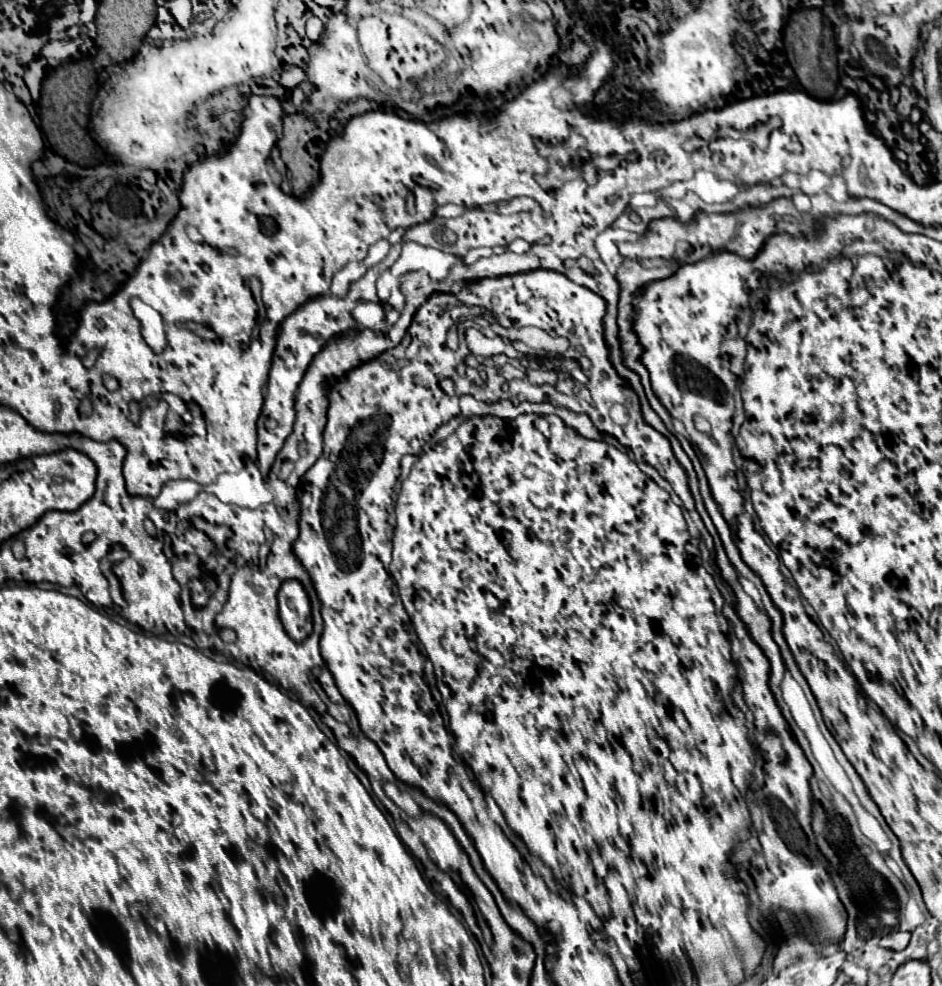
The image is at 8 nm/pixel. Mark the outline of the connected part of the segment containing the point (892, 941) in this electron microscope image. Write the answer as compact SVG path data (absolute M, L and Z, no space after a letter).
M893 930L891 934L887 934L887 936L883 936L883 938L881 938L879 946L881 946L881 948L889 948L889 950L899 952L899 950L905 950L905 948L907 948L909 938L911 938L911 934L909 934L909 932Z

